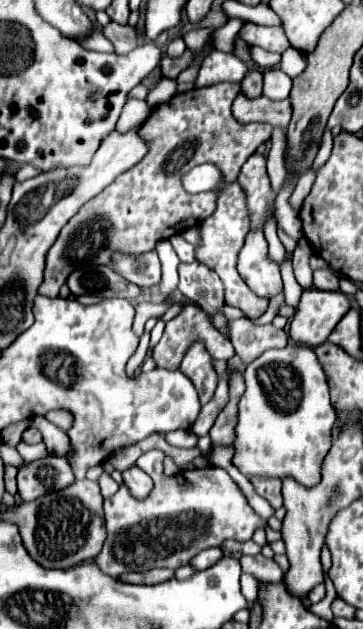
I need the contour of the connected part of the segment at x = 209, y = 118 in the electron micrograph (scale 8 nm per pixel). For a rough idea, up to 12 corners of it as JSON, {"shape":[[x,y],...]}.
{"shape":[[239,83],[177,93],[143,125],[149,153],[63,227],[39,295],[71,271],[145,253],[203,223],[271,137],[239,123]]}

